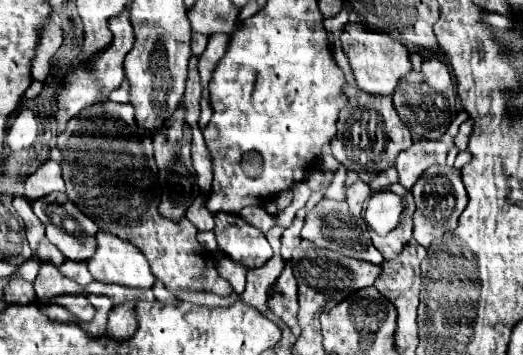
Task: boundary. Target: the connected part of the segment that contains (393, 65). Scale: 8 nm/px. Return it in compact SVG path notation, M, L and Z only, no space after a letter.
M347 24L341 34L341 46L343 52L349 56L357 86L365 92L389 96L397 88L399 80L411 72L411 58L407 48L391 36L383 32L373 32L363 24Z

